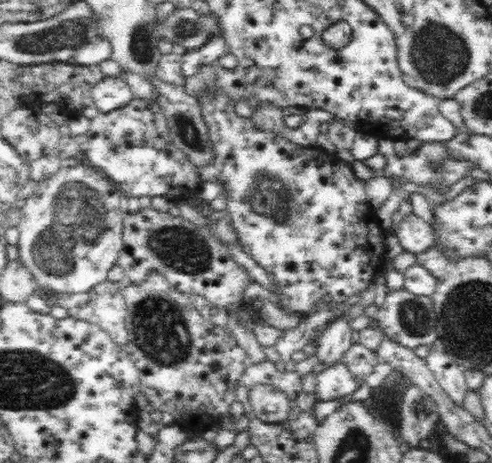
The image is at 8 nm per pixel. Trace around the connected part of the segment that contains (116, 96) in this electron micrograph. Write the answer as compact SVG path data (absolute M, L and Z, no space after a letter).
M101 76L88 90L89 102L102 112L122 108L132 100L134 94L121 77Z

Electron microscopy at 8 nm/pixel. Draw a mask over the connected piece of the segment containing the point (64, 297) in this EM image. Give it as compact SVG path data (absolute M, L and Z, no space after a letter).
M104 281L92 286L87 292L54 293L54 304L66 308L70 316L88 320L108 332L112 342L125 347L129 342L126 329L127 307L116 282Z

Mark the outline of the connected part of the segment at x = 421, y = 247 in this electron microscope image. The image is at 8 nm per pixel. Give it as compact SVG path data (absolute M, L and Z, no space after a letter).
M413 212L401 220L396 235L403 250L412 254L427 251L434 245L434 233L428 221Z

